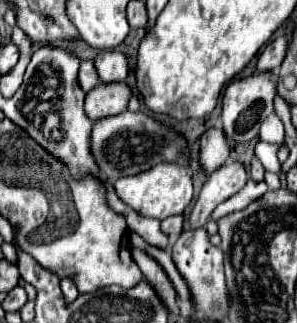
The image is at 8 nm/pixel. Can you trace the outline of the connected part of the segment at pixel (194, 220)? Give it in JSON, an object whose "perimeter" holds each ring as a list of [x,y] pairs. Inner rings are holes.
{"perimeter":[[[227,162],[219,170],[215,170],[201,188],[201,194],[189,214],[189,226],[203,228],[211,218],[211,212],[217,208],[217,204],[239,192],[245,182],[247,170],[241,162]]]}

